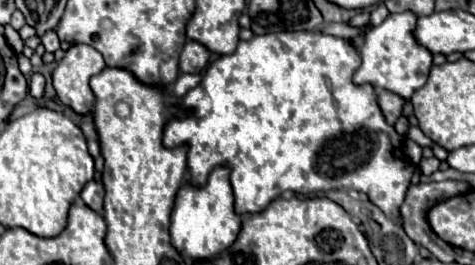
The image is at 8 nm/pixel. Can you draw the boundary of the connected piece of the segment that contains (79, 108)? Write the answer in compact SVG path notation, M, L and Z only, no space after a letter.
M71 45L53 71L53 89L59 101L79 115L91 113L95 95L89 87L89 79L101 73L103 67L105 61L101 53L91 45Z

